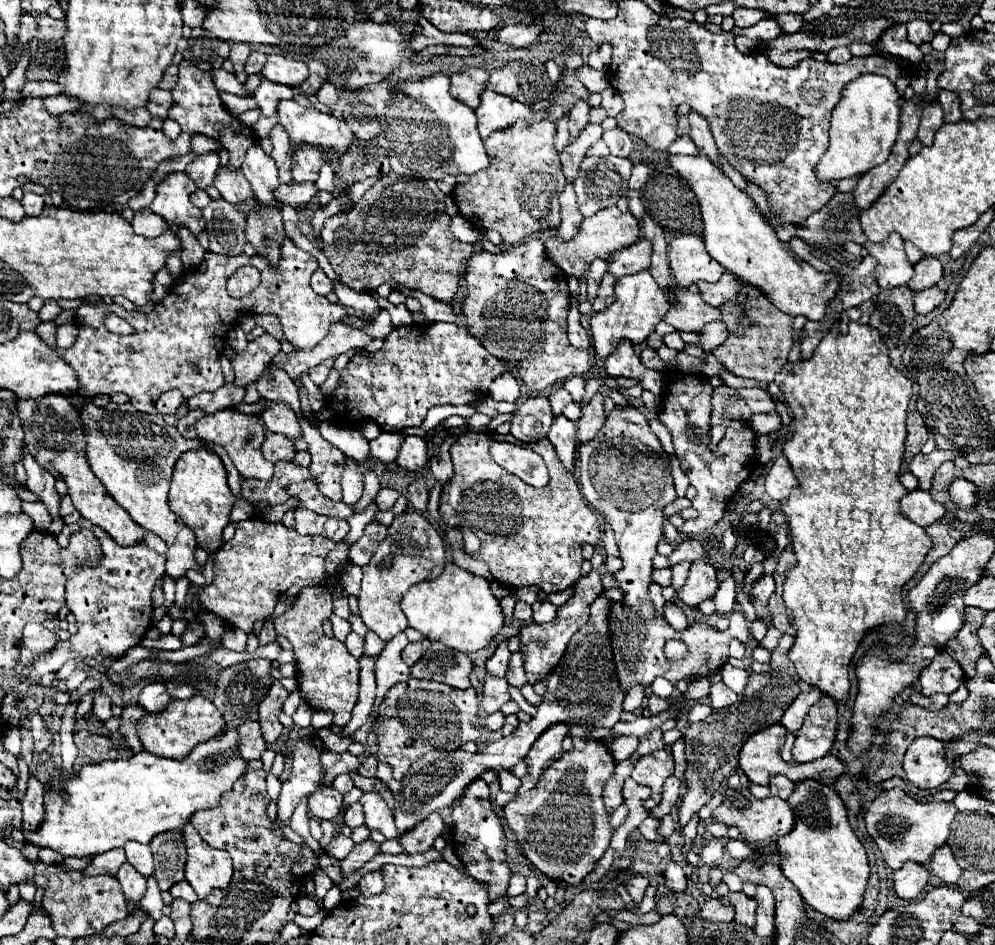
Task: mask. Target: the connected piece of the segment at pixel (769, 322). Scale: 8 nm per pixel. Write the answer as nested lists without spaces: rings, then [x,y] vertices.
[[[741,283],[739,303],[747,309],[747,313],[751,313],[751,317],[755,317],[755,321],[759,321],[759,325],[755,325],[755,329],[751,329],[751,333],[747,333],[747,337],[731,337],[729,335],[729,339],[721,347],[717,347],[713,351],[713,355],[735,375],[771,383],[775,373],[779,373],[781,367],[787,363],[787,355],[793,347],[793,341],[791,341],[793,317],[779,313],[779,309],[775,309],[775,305],[771,305],[755,287],[751,287],[747,283]]]

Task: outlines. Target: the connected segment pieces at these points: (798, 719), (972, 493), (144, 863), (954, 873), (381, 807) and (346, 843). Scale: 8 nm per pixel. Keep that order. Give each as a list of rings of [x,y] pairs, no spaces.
[[[813,687],[809,693],[801,693],[801,695],[795,699],[795,703],[789,705],[789,709],[785,711],[785,715],[783,715],[783,719],[781,719],[781,723],[787,727],[787,731],[797,731],[797,729],[801,729],[803,719],[805,719],[805,715],[807,715],[809,707],[811,707],[815,701],[819,701],[819,697],[821,697],[819,689]]]
[[[955,479],[951,485],[949,485],[949,495],[951,499],[959,505],[959,507],[973,507],[975,501],[977,501],[977,487],[965,479]]]
[[[127,841],[125,851],[127,851],[127,861],[135,869],[139,869],[139,873],[143,877],[151,877],[153,875],[153,857],[151,857],[149,845],[139,845],[137,841]]]
[[[947,845],[939,847],[933,853],[933,857],[929,861],[929,869],[939,879],[943,879],[945,883],[955,883],[957,877],[961,875],[961,869],[959,869],[959,865],[957,865],[957,861],[955,861],[955,857],[953,857],[953,853],[951,853],[951,849]]]
[[[375,791],[365,793],[359,799],[359,803],[363,805],[363,811],[365,811],[365,825],[371,831],[381,831],[387,839],[399,835],[395,829],[395,823],[393,823],[393,813],[379,793],[375,793]]]
[[[335,835],[333,841],[325,847],[325,853],[337,861],[343,861],[353,849],[353,841],[351,837],[345,837],[345,835]]]

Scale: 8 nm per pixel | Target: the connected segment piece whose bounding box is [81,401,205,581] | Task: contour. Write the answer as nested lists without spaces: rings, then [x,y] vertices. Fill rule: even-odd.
[[[89,401],[81,411],[81,423],[85,425],[87,459],[93,473],[137,525],[157,533],[169,545],[165,553],[165,573],[173,581],[185,577],[189,569],[203,573],[203,567],[195,559],[195,535],[183,525],[183,521],[179,521],[175,513],[171,513],[167,505],[167,491],[179,455],[205,445],[199,439],[183,437],[163,419],[137,411],[131,403],[101,409]]]

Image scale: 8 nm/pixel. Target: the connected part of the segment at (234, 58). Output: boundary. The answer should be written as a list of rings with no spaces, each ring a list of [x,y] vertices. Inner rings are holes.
[[[241,43],[241,45],[231,45],[231,55],[229,55],[229,59],[231,59],[231,63],[233,63],[233,71],[235,71],[235,73],[241,73],[241,71],[243,71],[249,53],[251,53],[251,47],[245,45],[245,43]]]

